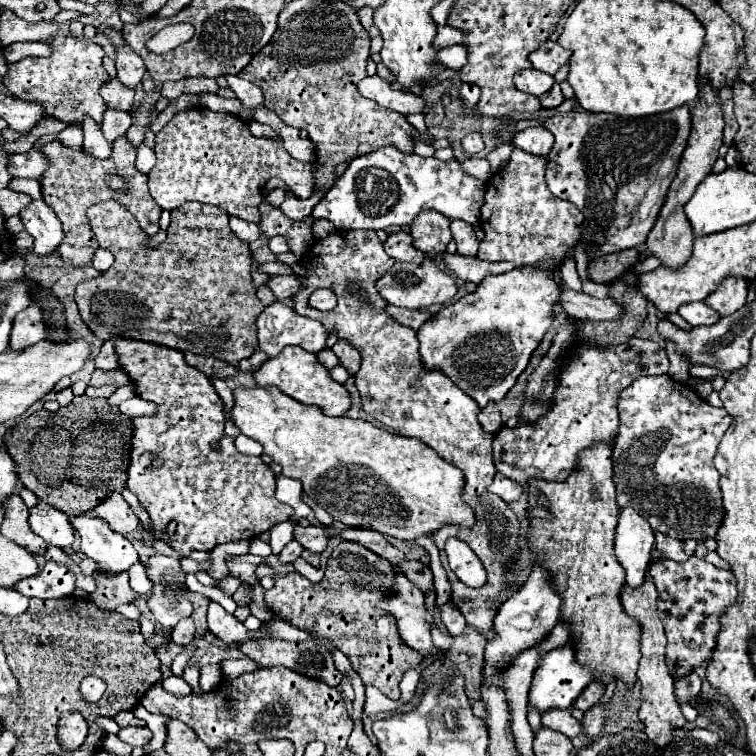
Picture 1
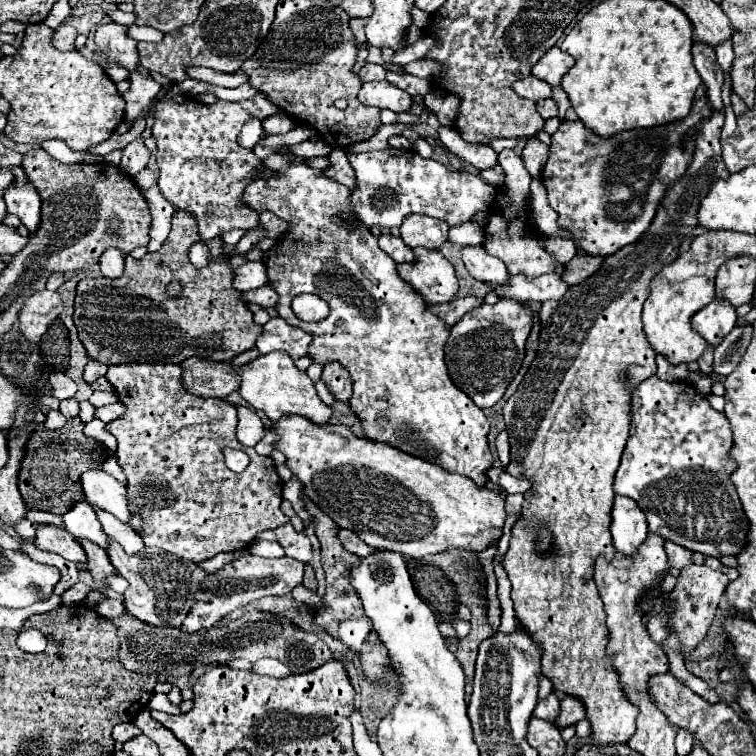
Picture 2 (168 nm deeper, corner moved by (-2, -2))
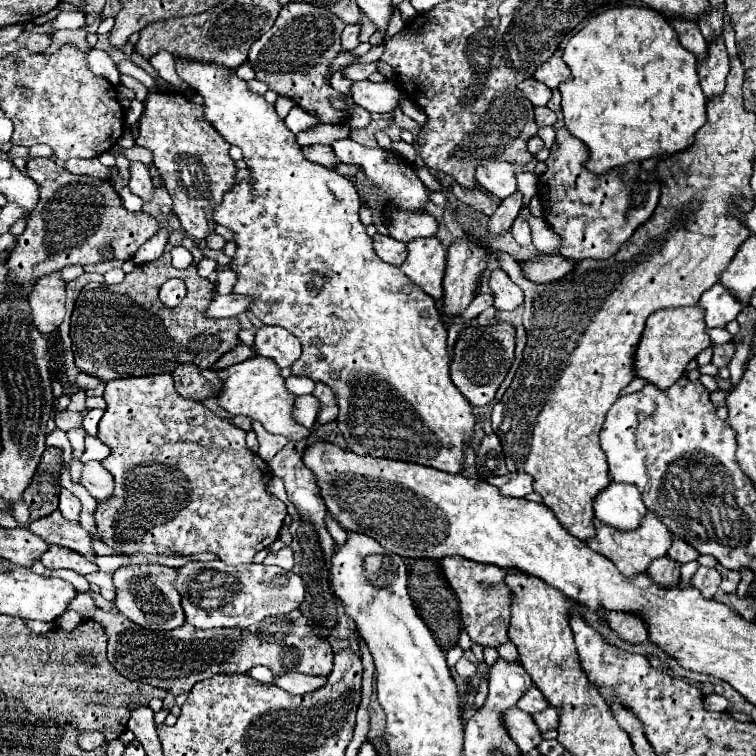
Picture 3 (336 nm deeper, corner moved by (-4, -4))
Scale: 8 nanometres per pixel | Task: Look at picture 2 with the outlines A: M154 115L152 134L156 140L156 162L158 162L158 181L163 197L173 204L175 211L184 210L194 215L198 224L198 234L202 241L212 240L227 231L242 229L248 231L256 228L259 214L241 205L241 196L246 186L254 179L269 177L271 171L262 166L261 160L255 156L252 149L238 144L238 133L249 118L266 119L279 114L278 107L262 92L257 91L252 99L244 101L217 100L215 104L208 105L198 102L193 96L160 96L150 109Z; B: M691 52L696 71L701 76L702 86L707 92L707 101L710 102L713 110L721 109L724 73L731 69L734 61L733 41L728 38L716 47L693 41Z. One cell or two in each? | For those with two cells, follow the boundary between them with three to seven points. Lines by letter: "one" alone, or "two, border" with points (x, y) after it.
A: one
B: two, border (713, 47), (715, 60), (725, 72)

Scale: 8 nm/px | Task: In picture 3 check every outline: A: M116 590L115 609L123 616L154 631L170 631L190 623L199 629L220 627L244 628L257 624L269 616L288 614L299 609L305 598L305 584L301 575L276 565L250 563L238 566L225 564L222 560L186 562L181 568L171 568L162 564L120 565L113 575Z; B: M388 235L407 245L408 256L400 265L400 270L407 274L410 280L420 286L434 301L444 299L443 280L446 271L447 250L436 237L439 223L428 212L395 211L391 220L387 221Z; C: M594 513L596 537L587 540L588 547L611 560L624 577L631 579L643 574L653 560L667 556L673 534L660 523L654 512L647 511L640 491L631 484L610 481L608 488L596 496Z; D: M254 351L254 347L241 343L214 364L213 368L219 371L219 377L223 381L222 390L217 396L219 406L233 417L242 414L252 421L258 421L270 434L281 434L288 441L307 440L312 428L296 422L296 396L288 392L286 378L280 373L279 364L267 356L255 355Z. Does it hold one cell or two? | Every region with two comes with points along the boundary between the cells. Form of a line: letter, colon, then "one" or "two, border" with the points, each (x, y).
A: two, border (177, 568), (174, 585), (179, 593), (186, 622)
B: two, border (435, 236), (415, 237), (407, 245)
C: two, border (647, 511), (635, 530), (625, 532), (595, 519)
D: two, border (254, 356), (236, 363), (218, 370)

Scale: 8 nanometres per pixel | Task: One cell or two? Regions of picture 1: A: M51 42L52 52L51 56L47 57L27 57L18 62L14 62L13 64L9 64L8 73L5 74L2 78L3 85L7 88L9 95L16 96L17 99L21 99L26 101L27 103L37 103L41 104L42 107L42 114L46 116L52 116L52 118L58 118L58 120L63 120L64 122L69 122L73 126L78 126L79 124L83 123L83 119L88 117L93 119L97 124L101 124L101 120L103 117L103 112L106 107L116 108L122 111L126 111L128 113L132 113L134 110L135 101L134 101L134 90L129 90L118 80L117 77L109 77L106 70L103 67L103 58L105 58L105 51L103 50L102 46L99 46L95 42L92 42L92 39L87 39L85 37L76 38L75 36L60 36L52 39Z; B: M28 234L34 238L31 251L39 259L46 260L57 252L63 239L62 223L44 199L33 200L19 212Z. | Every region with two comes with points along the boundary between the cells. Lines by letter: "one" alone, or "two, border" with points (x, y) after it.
A: two, border (109, 77), (99, 87), (103, 102), (107, 106)
B: one

